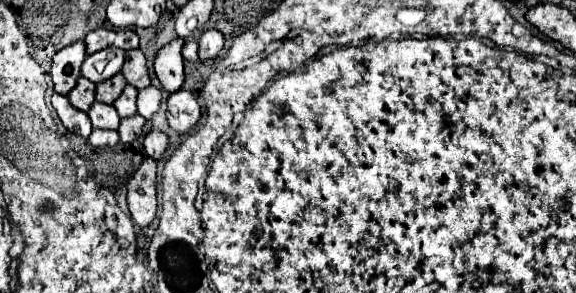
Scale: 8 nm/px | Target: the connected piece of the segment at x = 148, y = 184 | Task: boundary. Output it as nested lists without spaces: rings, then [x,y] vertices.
[[[145,158],[127,184],[129,212],[131,212],[131,218],[141,228],[149,226],[157,212],[155,182],[157,182],[157,162],[153,158]]]

